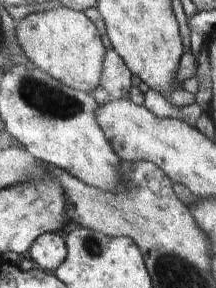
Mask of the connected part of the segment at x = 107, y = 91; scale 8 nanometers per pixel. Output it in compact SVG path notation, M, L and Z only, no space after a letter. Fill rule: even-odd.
M114 49L106 50L99 86L90 95L97 101L99 107L117 99L129 101L131 80L132 72L125 66L117 52Z

